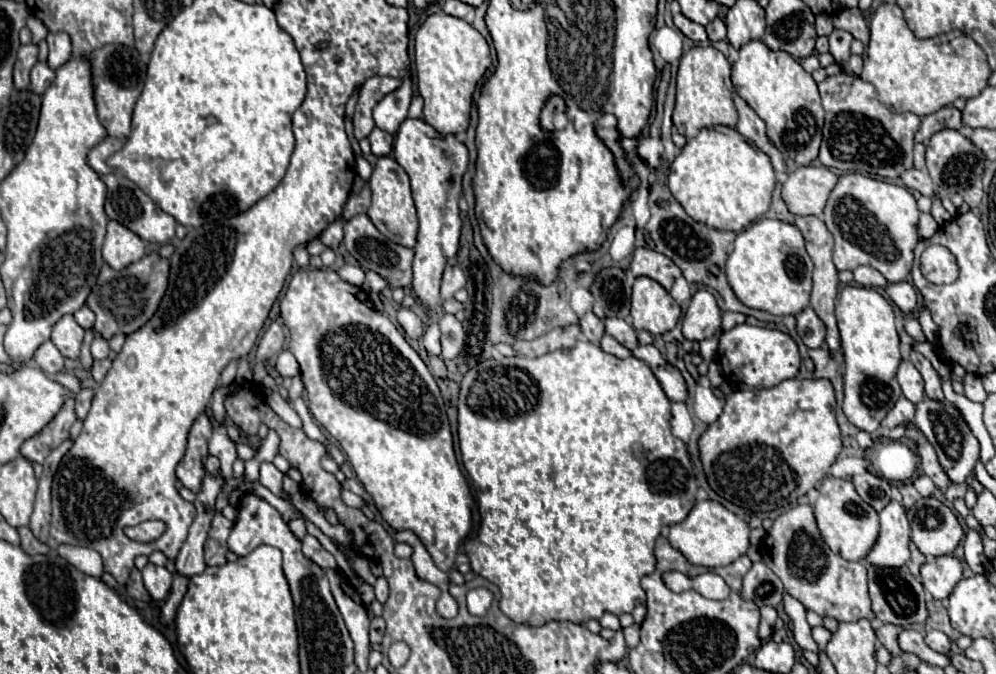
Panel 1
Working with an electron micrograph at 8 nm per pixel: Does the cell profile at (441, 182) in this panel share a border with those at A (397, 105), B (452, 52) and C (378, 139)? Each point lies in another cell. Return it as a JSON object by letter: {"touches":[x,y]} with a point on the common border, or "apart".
{"A":{"touches":[399,126]},"B":{"touches":[436,130]},"C":{"touches":[393,144]}}

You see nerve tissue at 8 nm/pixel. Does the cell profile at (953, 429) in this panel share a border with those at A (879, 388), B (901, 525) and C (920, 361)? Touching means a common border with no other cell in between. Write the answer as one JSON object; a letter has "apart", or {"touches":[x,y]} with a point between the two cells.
{"A":"apart","B":"apart","C":{"touches":[934,400]}}

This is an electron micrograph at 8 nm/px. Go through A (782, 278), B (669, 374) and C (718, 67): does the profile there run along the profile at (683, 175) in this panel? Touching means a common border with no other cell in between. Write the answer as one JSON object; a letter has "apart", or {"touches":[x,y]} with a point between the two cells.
{"A":{"touches":[750,224]},"B":"apart","C":{"touches":[712,127]}}

